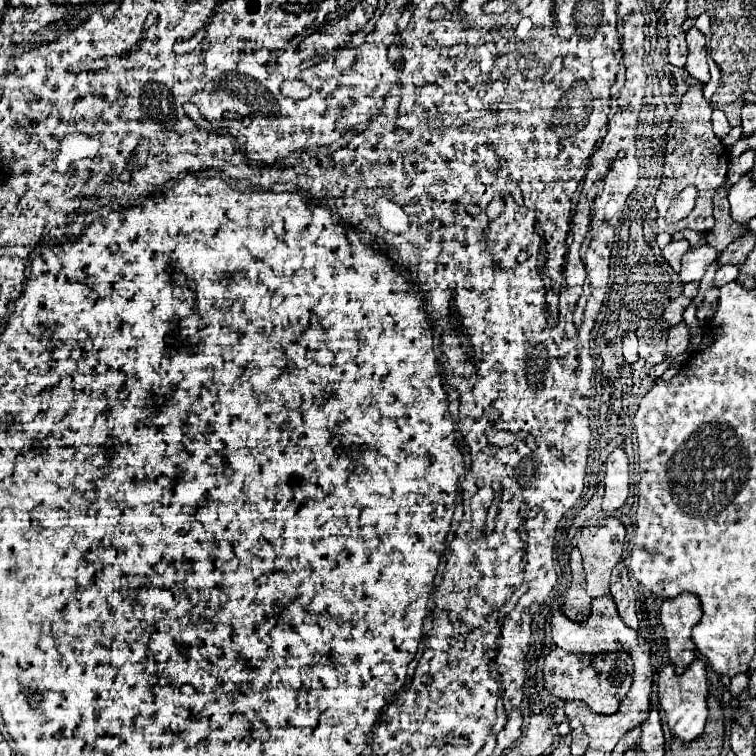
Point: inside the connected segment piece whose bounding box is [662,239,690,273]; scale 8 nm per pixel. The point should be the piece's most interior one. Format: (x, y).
(673, 253)

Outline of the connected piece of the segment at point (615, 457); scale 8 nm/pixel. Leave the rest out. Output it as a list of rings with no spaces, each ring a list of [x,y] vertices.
[[[616,449],[614,453],[606,453],[606,493],[602,499],[604,511],[616,511],[626,503],[630,491],[630,471],[628,471],[628,457],[624,449]]]

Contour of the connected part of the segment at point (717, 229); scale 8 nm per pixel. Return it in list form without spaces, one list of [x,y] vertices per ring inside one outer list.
[[[730,183],[722,185],[714,195],[714,227],[706,233],[708,245],[712,245],[716,251],[724,251],[732,241],[744,237],[748,233],[746,225],[738,225],[730,217],[730,205],[728,205],[728,187]]]

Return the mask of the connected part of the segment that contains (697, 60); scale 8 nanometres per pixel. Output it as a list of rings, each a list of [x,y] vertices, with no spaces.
[[[692,27],[686,33],[686,41],[688,41],[688,63],[684,69],[694,79],[708,83],[710,73],[708,73],[708,61],[706,61],[706,37],[696,27]]]

